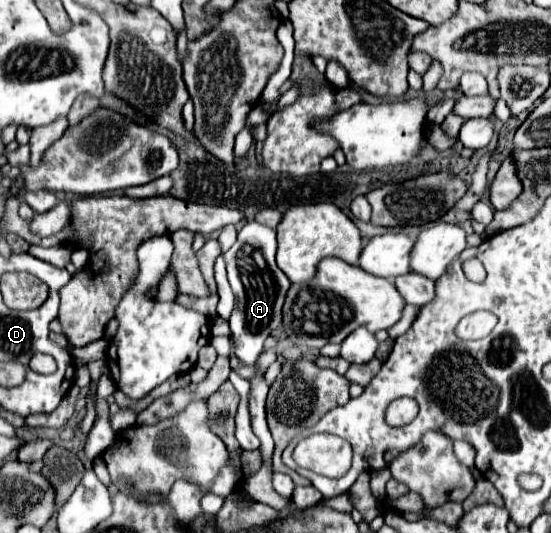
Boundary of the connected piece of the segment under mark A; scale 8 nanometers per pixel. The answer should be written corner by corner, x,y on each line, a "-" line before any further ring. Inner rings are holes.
245,222
237,234
237,242
225,252
227,276
235,294
235,308
228,320
233,340
235,356
251,368
257,368
257,360
263,352
265,340
275,328
281,326
281,310
285,304
285,294
289,292
289,278
279,270
275,262
277,240
275,230
259,222

